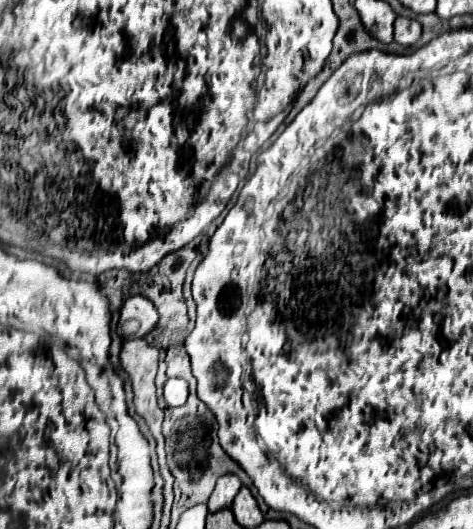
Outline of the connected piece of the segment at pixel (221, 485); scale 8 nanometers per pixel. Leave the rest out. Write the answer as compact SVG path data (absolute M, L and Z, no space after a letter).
M223 475L219 481L217 481L217 487L213 489L211 497L209 497L209 511L215 513L215 511L221 511L225 507L231 507L237 491L241 489L241 481L237 475Z

